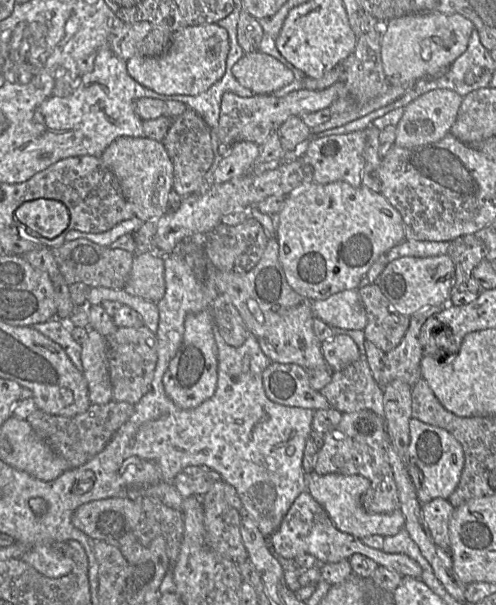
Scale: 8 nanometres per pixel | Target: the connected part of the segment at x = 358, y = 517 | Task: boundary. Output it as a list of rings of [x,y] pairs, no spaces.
[[[312,471],[306,474],[306,489],[326,510],[336,528],[359,539],[371,535],[394,536],[405,527],[405,517],[401,509],[389,514],[368,513],[362,506],[362,495],[369,489],[370,481],[360,475],[326,474]]]

